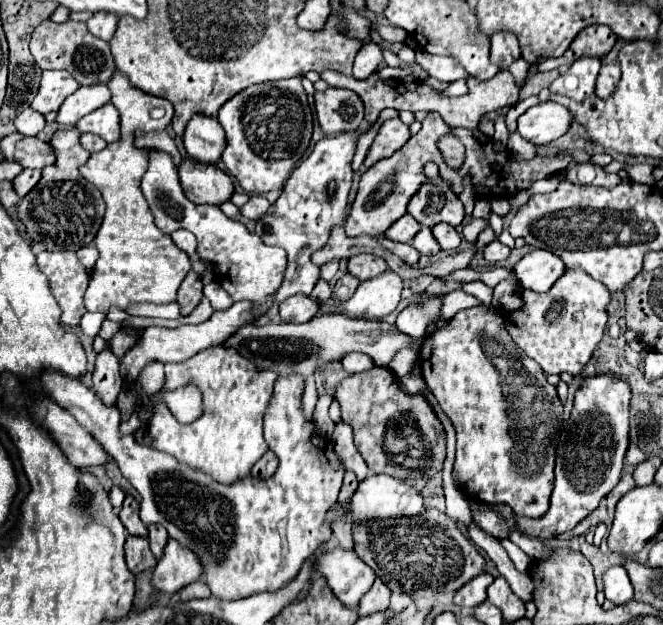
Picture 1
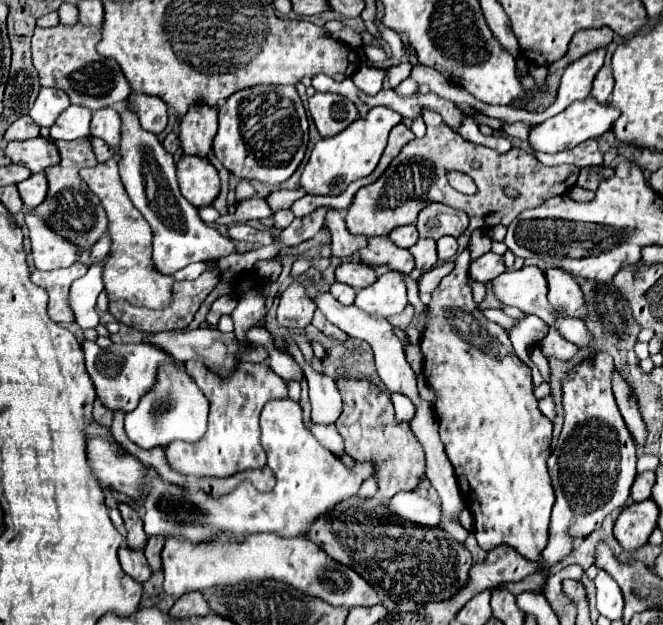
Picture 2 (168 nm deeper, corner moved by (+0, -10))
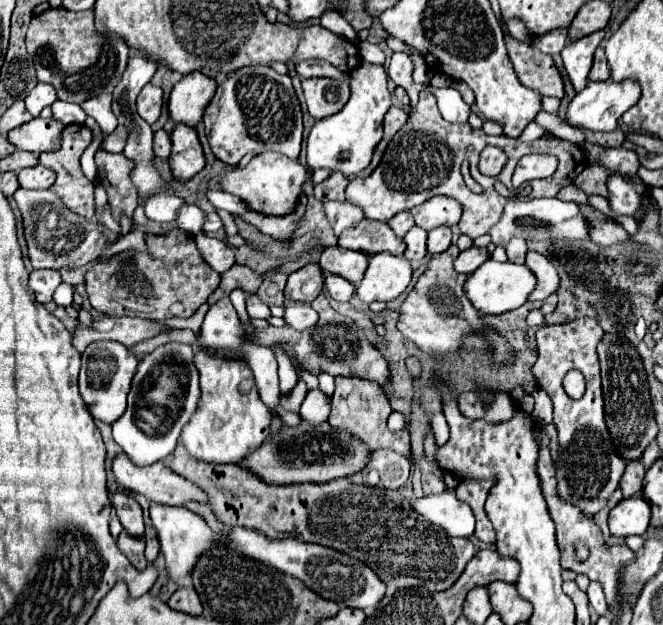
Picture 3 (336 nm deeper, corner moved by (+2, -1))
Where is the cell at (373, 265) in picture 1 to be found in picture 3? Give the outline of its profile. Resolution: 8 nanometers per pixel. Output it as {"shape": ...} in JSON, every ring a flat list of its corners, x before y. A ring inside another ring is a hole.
{"shape":[[337,245,337,247,327,247,323,251,319,265,325,273,339,275,339,277,351,281,353,285,359,285,361,277,365,275,365,269,369,265,369,259,359,251,341,249]]}

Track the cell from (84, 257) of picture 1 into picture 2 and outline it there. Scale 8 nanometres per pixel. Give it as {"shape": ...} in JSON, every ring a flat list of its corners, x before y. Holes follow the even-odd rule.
{"shape":[[103,234,103,236,93,244,93,248,91,248,91,260,93,260,93,264,101,262,101,260,109,254,109,248,111,248,111,236,109,236,109,234]]}

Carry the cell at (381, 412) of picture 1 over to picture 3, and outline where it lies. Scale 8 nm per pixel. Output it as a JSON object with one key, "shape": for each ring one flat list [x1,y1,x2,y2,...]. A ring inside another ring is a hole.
{"shape":[[335,377,335,393,333,393,333,403,331,403,331,413,329,413,329,425,337,425,339,429,345,429,349,435,357,437,361,443,365,443,371,451,373,449,393,449,401,455,405,455,411,461,411,439,409,431,391,431,387,427,387,417,391,413,391,403,385,391,375,383,359,377]]}

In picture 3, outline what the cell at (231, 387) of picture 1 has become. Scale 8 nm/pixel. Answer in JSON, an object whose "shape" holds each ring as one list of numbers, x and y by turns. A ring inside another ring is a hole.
{"shape":[[199,349,195,353,195,367,201,377,199,413,185,425,179,441,191,457,207,463,241,463,253,449,259,449,269,435,269,409,261,401,257,387,251,383,249,391,241,391,243,383,253,379,249,365,243,359,223,357]]}

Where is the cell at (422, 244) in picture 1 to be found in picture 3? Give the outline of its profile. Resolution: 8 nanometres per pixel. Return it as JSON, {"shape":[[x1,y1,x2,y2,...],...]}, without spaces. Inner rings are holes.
{"shape":[[411,227,409,233,403,237,403,241,407,243,407,251,405,257,409,261,421,261,427,255,427,231,423,231,421,227]]}

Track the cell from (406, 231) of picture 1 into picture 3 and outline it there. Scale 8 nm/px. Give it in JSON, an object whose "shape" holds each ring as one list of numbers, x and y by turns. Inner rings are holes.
{"shape":[[401,211,397,213,391,221,389,221,389,227,395,231,397,237,405,237,405,233,415,225,413,217,411,217,411,211]]}

